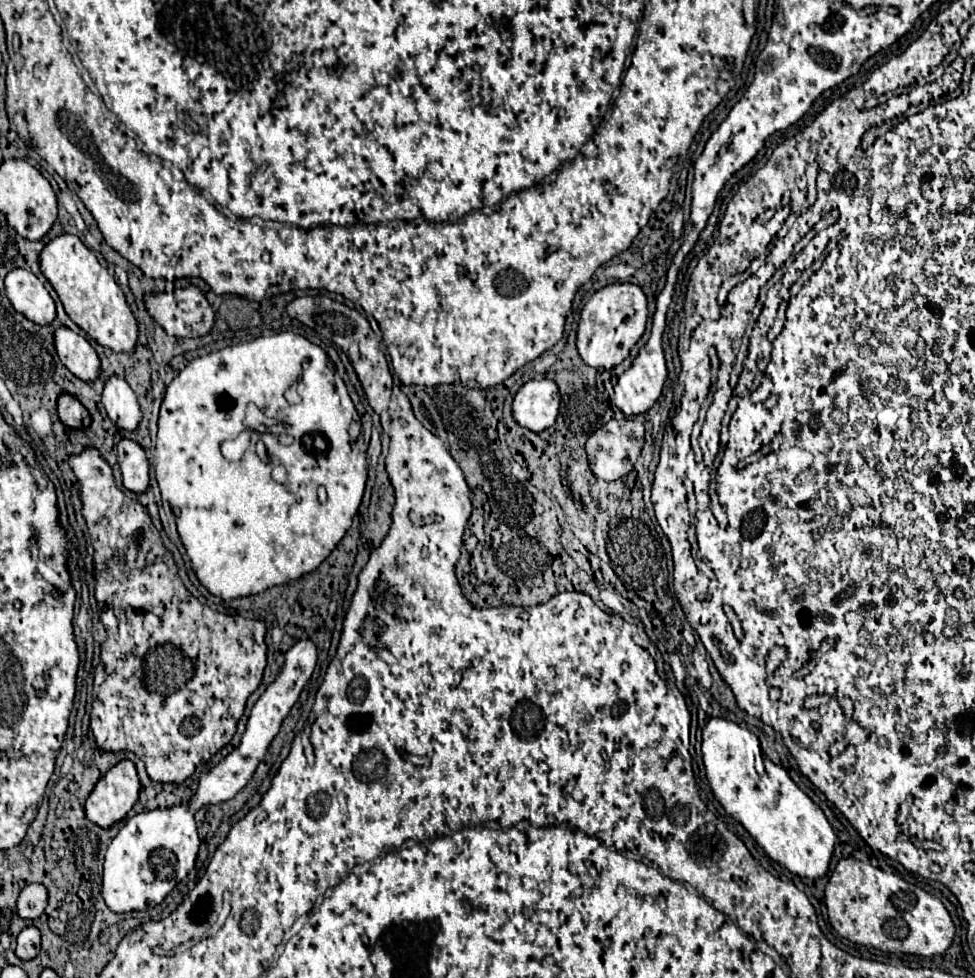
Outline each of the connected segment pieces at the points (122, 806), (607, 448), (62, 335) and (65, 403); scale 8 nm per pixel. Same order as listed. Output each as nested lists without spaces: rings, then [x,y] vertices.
[[[121,760],[93,788],[87,798],[87,818],[99,828],[111,828],[127,816],[139,796],[139,778],[131,760]]]
[[[621,418],[621,420],[611,420],[607,422],[605,426],[601,426],[597,432],[591,434],[591,438],[587,440],[587,458],[589,458],[589,466],[593,470],[593,474],[601,480],[619,480],[621,476],[625,476],[637,456],[641,454],[641,448],[643,448],[643,424],[637,422],[637,420],[631,420],[631,418]]]
[[[61,326],[53,334],[55,350],[59,360],[81,380],[95,380],[99,376],[99,358],[87,338],[79,336],[77,332]]]
[[[61,394],[57,400],[57,412],[59,418],[65,426],[69,428],[87,428],[87,424],[91,422],[87,408],[71,394]]]

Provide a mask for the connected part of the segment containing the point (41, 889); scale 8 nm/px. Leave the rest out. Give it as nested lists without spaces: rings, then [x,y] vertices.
[[[29,884],[17,898],[17,914],[23,920],[35,920],[47,906],[47,888],[41,884]]]

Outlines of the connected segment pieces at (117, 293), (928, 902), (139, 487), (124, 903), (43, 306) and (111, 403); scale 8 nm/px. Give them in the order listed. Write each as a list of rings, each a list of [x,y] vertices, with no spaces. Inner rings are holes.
[[[59,234],[51,238],[39,254],[39,266],[63,302],[67,316],[87,336],[115,352],[133,350],[137,342],[137,322],[125,302],[125,294],[107,272],[107,268],[99,264],[97,256],[79,240],[79,236]]]
[[[855,858],[839,860],[839,864],[837,864],[835,872],[831,874],[827,888],[825,888],[825,904],[827,904],[827,914],[829,914],[831,926],[843,938],[847,938],[849,942],[855,942],[855,944],[879,948],[883,952],[935,956],[935,954],[943,954],[955,938],[953,920],[937,896],[921,890],[915,884],[905,882],[903,878],[899,878],[895,874],[887,874],[881,868],[871,866],[869,862],[861,862]]]
[[[123,438],[117,444],[117,448],[119,448],[117,460],[123,474],[123,486],[137,494],[145,492],[149,486],[149,462],[143,448],[129,438]]]
[[[181,806],[141,812],[129,818],[105,854],[101,894],[109,910],[123,914],[161,904],[165,896],[193,870],[199,844],[195,822],[181,820]],[[169,858],[175,858],[177,862],[169,862]]]
[[[15,268],[5,276],[5,294],[13,308],[35,324],[51,324],[55,302],[31,270]]]
[[[109,376],[103,388],[103,406],[109,418],[123,430],[135,430],[141,422],[141,410],[135,392],[121,376]]]

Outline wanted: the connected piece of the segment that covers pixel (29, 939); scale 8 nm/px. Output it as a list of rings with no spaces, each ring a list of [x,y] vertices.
[[[27,926],[23,928],[23,932],[19,934],[17,938],[17,956],[21,960],[31,960],[39,954],[39,948],[41,948],[41,936],[39,936],[39,930],[35,926]]]

